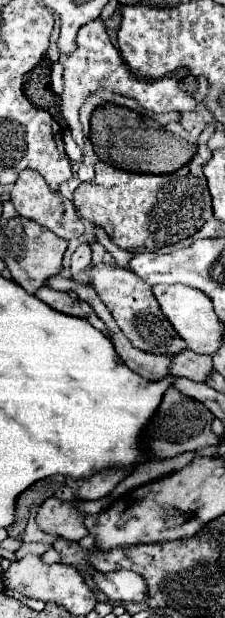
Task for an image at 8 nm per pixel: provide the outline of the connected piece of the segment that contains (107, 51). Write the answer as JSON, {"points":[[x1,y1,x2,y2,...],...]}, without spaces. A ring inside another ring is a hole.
{"points":[[98,17,92,23,82,26,78,31,76,42,78,51,74,51,72,55,60,57,60,63,64,65,62,115,72,131,74,141,82,149,84,149,84,131,82,131,82,123,80,123,80,107,84,105,88,95,92,95,96,91,110,91,110,93,130,97,152,113,170,113,170,111,180,113,180,111,194,111,198,107,198,101,192,99,190,95,186,95,174,77,162,77,156,81,144,81,144,79,134,77,128,71,124,59,116,51,116,47,112,45,112,41,106,33,106,27,104,27,104,19]]}

